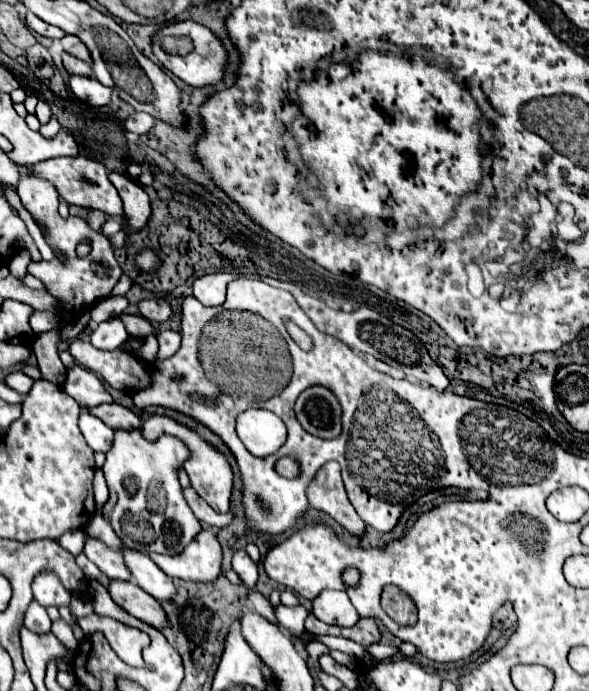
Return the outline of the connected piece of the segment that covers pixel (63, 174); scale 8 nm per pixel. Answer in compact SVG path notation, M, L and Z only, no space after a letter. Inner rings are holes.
M78 155L78 157L56 157L56 159L48 159L36 165L18 165L20 175L38 175L46 181L50 181L58 195L74 205L82 205L82 207L90 207L90 209L100 209L112 217L122 217L124 215L124 207L122 207L122 199L116 191L116 187L112 185L112 181L108 179L108 169L104 163ZM84 179L92 181L94 185L84 183Z

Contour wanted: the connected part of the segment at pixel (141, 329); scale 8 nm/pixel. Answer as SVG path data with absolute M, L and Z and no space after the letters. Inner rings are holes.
M122 313L122 315L120 315L120 321L124 321L128 335L134 337L134 339L146 339L148 335L156 335L154 325L152 325L148 319L144 319L142 315Z

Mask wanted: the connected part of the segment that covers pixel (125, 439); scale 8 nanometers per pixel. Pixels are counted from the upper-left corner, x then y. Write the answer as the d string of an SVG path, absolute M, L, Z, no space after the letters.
M140 427L130 431L114 429L114 445L106 453L106 463L102 467L110 489L104 517L124 545L142 553L156 551L178 555L196 533L202 531L202 525L188 507L178 483L178 469L190 459L190 455L190 449L178 437L160 435L156 441L150 441L142 435Z

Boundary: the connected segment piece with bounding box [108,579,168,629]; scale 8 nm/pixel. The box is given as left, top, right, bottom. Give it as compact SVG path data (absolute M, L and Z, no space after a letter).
M110 579L108 593L110 593L110 597L114 599L116 605L126 609L134 617L142 619L144 623L148 623L152 627L158 627L158 629L168 627L166 613L162 611L160 603L156 599L152 599L152 595L144 593L144 589L138 587L136 583Z

